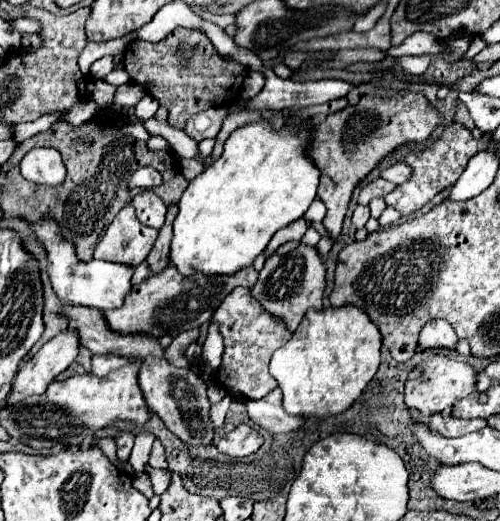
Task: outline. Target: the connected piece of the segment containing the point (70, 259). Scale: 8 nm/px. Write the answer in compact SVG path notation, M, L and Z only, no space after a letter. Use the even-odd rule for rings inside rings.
M44 219L44 223L34 223L32 229L36 231L38 239L44 243L46 251L48 251L48 273L50 273L50 281L52 287L56 291L56 295L70 303L70 305L86 305L86 307L96 307L96 309L116 309L122 307L126 295L130 295L132 291L132 275L134 275L134 267L124 265L124 263L110 263L110 261L78 261L74 255L74 247L68 241L60 241L60 231L56 227L56 223L52 219Z

